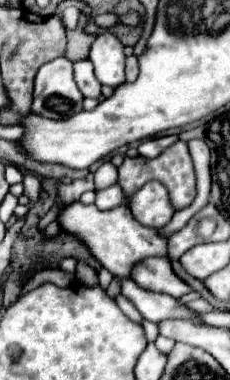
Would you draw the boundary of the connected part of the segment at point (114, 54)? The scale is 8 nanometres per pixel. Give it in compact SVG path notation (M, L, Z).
M104 31L96 37L90 49L90 61L94 63L94 73L102 85L116 87L126 81L124 59L124 45L114 33Z

